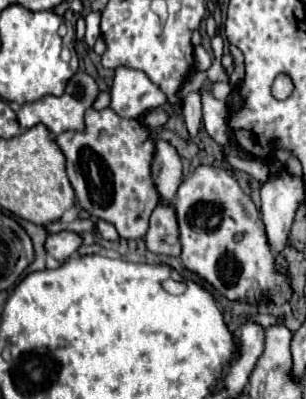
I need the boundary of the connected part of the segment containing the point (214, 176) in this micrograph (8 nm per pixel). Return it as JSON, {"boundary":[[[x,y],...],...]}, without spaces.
{"boundary":[[[211,165],[197,167],[179,185],[175,211],[183,245],[181,257],[189,271],[209,281],[229,301],[259,303],[263,291],[277,305],[289,301],[289,279],[275,269],[275,255],[269,249],[259,211],[225,169]]]}

